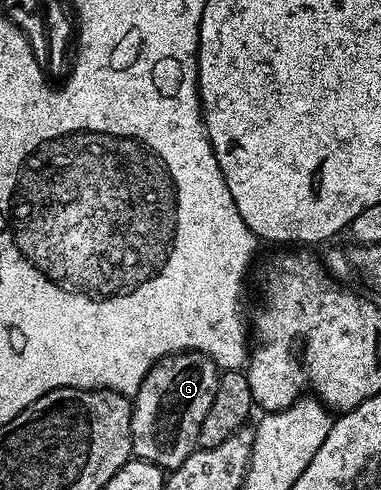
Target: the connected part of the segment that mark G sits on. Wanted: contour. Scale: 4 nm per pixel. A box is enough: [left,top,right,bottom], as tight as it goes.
[131,352,219,470]

